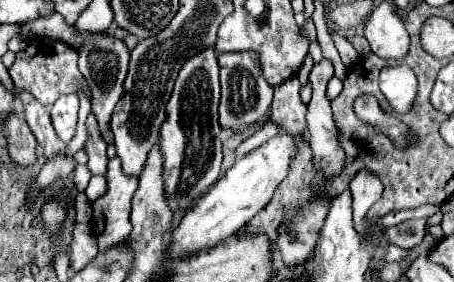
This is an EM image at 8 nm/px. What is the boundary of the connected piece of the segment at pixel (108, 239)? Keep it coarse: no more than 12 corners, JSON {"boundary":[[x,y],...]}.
{"boundary":[[108,165],[108,191],[92,203],[98,249],[132,231],[138,179]]}

